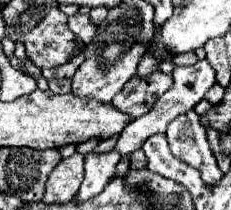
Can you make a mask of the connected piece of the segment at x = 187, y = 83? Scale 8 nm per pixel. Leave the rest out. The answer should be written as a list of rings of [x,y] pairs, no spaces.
[[[199,60],[199,62],[193,64],[193,66],[175,66],[175,70],[173,70],[173,80],[175,80],[173,86],[155,102],[155,106],[153,106],[145,116],[135,118],[133,122],[129,122],[129,124],[125,126],[125,130],[121,132],[121,136],[119,136],[117,144],[115,144],[115,150],[117,150],[122,157],[129,157],[133,150],[141,148],[143,142],[145,142],[149,136],[165,133],[169,122],[171,122],[175,116],[179,116],[179,114],[187,112],[189,108],[193,108],[193,106],[207,94],[207,90],[215,84],[215,70],[211,68],[211,64],[207,64],[207,60]]]

